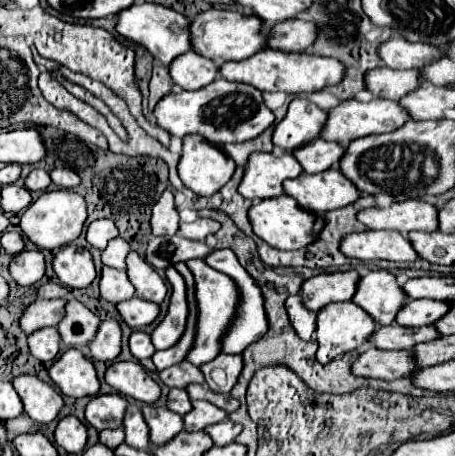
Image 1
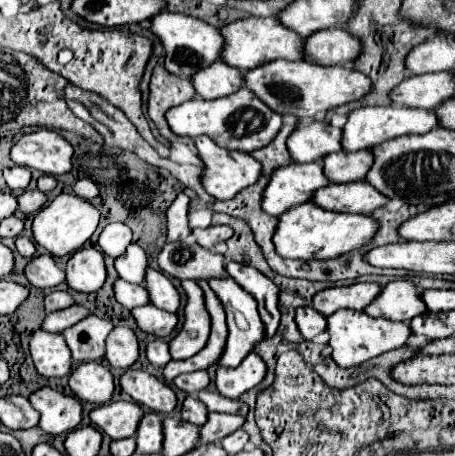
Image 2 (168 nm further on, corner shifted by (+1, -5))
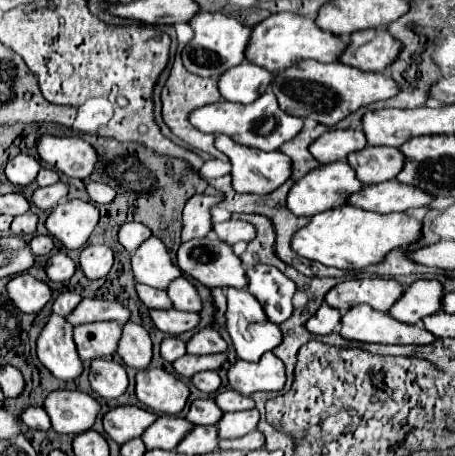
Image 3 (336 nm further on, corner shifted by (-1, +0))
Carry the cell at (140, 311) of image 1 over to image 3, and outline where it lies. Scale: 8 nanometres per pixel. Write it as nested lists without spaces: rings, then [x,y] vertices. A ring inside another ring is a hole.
[[[167,309],[167,311],[151,311],[153,323],[169,333],[169,335],[181,335],[185,331],[191,331],[199,325],[199,313],[187,313],[187,311],[177,311],[177,309]]]

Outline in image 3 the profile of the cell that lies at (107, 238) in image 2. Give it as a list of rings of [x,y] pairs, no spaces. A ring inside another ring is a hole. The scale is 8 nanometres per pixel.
[[[131,221],[131,223],[125,223],[125,225],[119,229],[119,243],[121,243],[129,253],[133,253],[133,251],[137,251],[139,245],[145,243],[151,235],[153,235],[153,233],[151,233],[149,227],[145,227],[143,223]]]

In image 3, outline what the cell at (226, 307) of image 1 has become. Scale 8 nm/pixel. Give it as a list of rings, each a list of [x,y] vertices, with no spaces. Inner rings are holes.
[[[227,289],[227,311],[225,311],[225,327],[227,327],[227,333],[233,341],[233,347],[239,355],[239,359],[243,361],[259,361],[263,353],[267,351],[273,351],[281,341],[283,341],[283,335],[281,335],[281,329],[279,325],[271,323],[259,301],[247,291],[247,289]]]

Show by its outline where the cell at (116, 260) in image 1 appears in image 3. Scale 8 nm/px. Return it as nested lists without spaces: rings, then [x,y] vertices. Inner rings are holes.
[[[151,237],[131,255],[131,265],[137,283],[145,283],[155,289],[167,289],[171,281],[181,277],[177,265],[173,265],[167,247],[159,237]]]

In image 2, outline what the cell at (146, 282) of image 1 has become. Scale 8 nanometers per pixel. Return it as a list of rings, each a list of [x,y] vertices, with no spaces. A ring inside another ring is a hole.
[[[147,268],[145,274],[145,290],[149,292],[149,300],[153,306],[167,310],[167,312],[177,312],[179,308],[179,292],[171,284],[171,280],[153,268]]]

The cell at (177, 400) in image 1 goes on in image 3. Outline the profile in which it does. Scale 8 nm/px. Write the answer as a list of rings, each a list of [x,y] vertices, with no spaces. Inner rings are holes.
[[[197,399],[191,403],[187,419],[193,425],[217,425],[223,417],[223,411],[217,407],[213,399]]]

